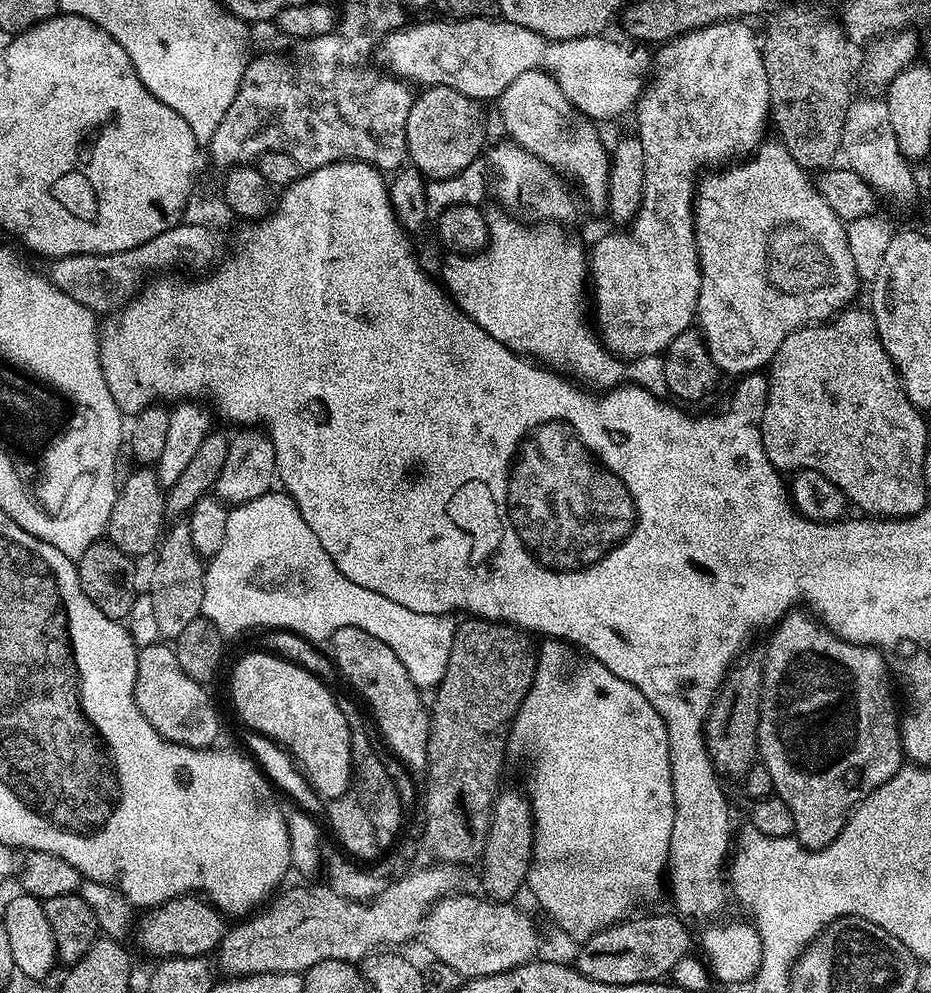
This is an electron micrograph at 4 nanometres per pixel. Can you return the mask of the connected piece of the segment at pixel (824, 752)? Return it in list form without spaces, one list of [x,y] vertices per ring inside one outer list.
[[[804,610],[789,612],[779,624],[775,625],[772,634],[773,636],[768,640],[768,653],[765,654],[762,665],[764,689],[758,722],[758,760],[762,767],[770,772],[770,777],[773,779],[773,793],[779,796],[782,802],[786,802],[786,806],[790,806],[790,812],[794,814],[795,839],[800,841],[803,848],[813,850],[825,848],[830,846],[830,842],[834,842],[834,838],[838,838],[838,834],[846,826],[848,817],[855,812],[858,805],[874,790],[878,790],[878,786],[890,782],[890,778],[894,778],[894,774],[898,774],[898,770],[905,763],[904,744],[900,741],[902,716],[899,711],[896,713],[896,700],[892,697],[892,684],[888,681],[889,665],[881,649],[867,644],[851,644],[849,640],[844,640],[829,628],[825,628],[819,619],[813,618]]]

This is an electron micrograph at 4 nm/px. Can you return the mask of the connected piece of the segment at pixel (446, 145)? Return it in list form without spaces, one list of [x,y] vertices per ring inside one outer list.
[[[429,85],[413,99],[406,134],[411,165],[430,180],[458,175],[481,157],[486,143],[486,124],[481,105],[446,86]]]

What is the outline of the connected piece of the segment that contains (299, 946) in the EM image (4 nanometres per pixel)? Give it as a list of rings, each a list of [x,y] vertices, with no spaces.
[[[455,863],[433,865],[432,867],[425,868],[425,870],[420,871],[420,874],[414,874],[414,876],[400,878],[398,880],[393,879],[389,881],[386,888],[373,902],[363,903],[348,900],[337,893],[335,889],[332,889],[329,885],[325,886],[296,886],[284,894],[279,893],[259,914],[259,916],[253,915],[252,917],[243,919],[240,925],[232,928],[229,927],[220,940],[220,945],[218,947],[218,954],[220,954],[220,964],[218,960],[218,966],[221,971],[228,971],[229,975],[232,976],[250,976],[254,973],[268,973],[268,972],[298,972],[303,973],[308,971],[308,969],[318,962],[322,962],[328,959],[340,959],[351,962],[360,962],[366,954],[370,953],[372,950],[376,949],[382,944],[388,944],[384,946],[396,946],[392,944],[400,944],[402,942],[408,941],[410,938],[416,937],[421,933],[425,920],[427,919],[428,913],[431,911],[431,907],[440,899],[446,896],[455,895],[456,893],[465,891],[466,886],[466,872],[467,869],[461,865]]]

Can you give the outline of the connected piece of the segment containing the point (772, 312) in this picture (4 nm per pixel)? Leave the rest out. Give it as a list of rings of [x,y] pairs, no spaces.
[[[764,142],[759,145],[747,157],[748,160],[745,164],[736,164],[733,168],[724,168],[721,172],[716,172],[713,176],[708,176],[704,181],[701,179],[699,183],[695,185],[694,188],[694,223],[696,226],[696,248],[700,251],[700,297],[698,298],[698,306],[696,307],[698,313],[698,328],[702,333],[704,338],[704,345],[708,347],[708,353],[713,362],[716,363],[717,369],[721,373],[729,372],[732,375],[732,378],[739,378],[750,372],[758,372],[764,369],[767,369],[771,365],[772,359],[778,354],[778,346],[782,346],[782,342],[787,338],[794,330],[799,328],[806,328],[809,324],[819,324],[821,322],[827,322],[836,315],[837,312],[844,311],[845,308],[849,307],[853,303],[852,300],[856,296],[856,291],[859,290],[860,285],[862,285],[862,280],[856,275],[856,270],[854,266],[854,258],[850,254],[850,245],[847,241],[847,230],[845,228],[845,223],[843,220],[840,220],[838,214],[830,208],[826,198],[822,196],[819,190],[816,189],[813,181],[810,179],[809,173],[805,169],[798,166],[798,162],[794,162],[794,158],[790,155],[786,149],[784,149],[783,144],[779,142],[773,142],[773,144],[768,144],[769,142]]]

